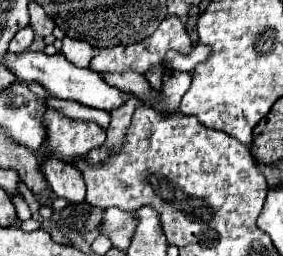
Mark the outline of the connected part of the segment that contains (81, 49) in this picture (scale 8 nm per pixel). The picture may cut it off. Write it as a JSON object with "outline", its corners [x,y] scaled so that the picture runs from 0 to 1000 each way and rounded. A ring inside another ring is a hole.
{"outline":[[[226,148],[219,164],[226,164],[219,211],[247,242],[261,242],[261,258],[283,258],[283,266],[311,266],[318,258],[318,234],[339,219],[339,195],[311,164],[261,156],[261,148]]]}

